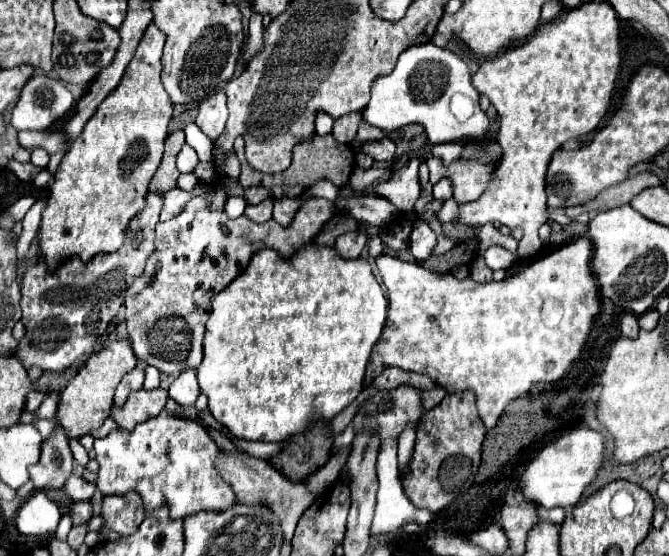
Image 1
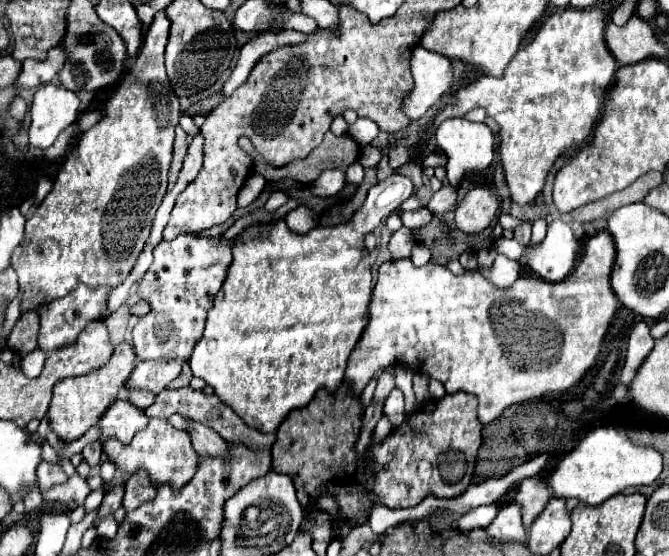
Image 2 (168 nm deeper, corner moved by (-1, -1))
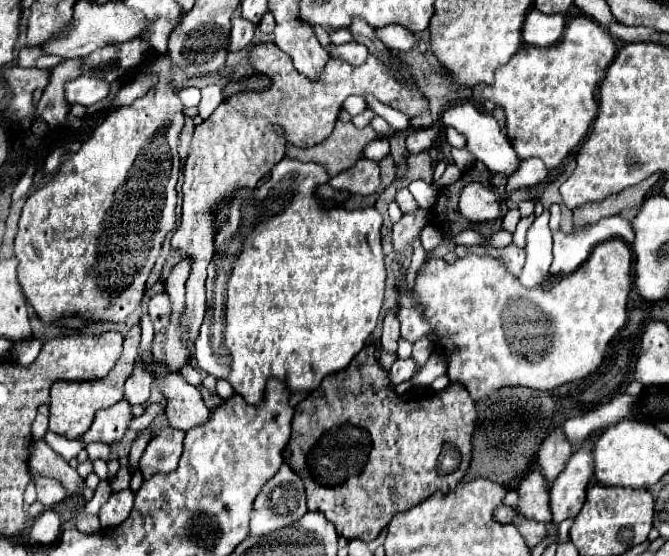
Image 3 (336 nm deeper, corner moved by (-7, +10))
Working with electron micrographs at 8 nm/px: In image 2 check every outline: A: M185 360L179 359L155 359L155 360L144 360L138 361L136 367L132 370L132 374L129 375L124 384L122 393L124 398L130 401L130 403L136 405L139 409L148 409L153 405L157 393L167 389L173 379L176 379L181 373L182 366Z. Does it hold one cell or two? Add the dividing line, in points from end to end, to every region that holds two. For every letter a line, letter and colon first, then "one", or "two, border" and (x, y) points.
A: two, border (156, 393), (152, 390), (135, 389), (124, 394)

